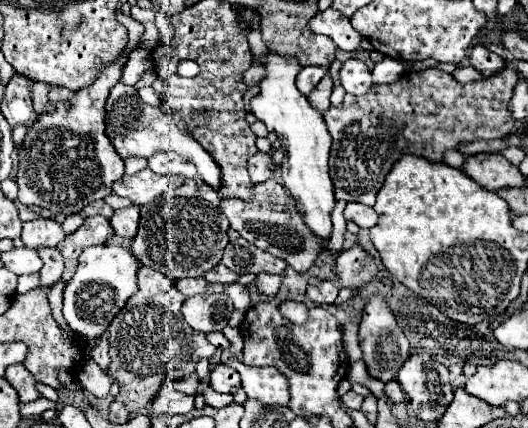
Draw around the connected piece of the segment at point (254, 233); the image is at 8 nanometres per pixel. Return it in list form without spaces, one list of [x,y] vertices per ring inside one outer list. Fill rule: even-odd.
[[[268,180],[266,184],[254,186],[254,200],[252,202],[222,200],[220,210],[228,216],[230,226],[236,232],[240,232],[240,236],[244,240],[266,250],[268,254],[274,254],[274,256],[286,260],[288,266],[292,266],[300,274],[304,274],[314,264],[314,260],[318,258],[318,254],[326,246],[326,242],[322,242],[322,238],[314,236],[312,230],[304,224],[302,216],[298,214],[296,206],[294,206],[294,198],[276,180]]]

